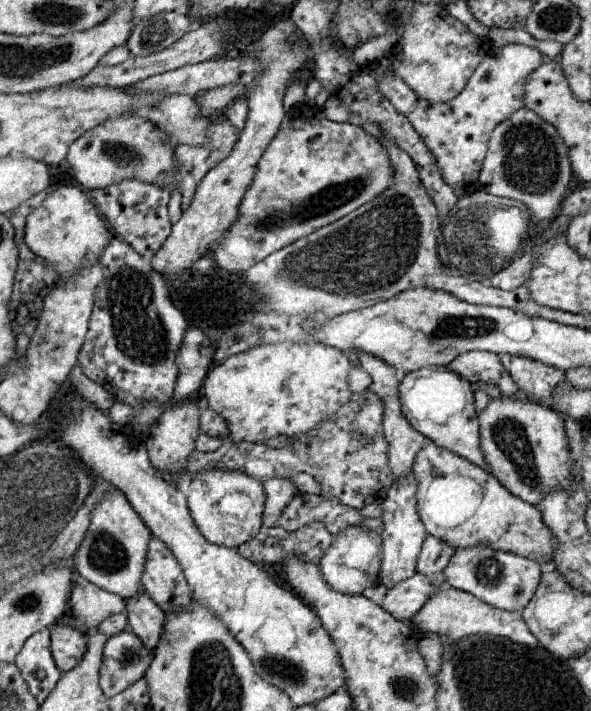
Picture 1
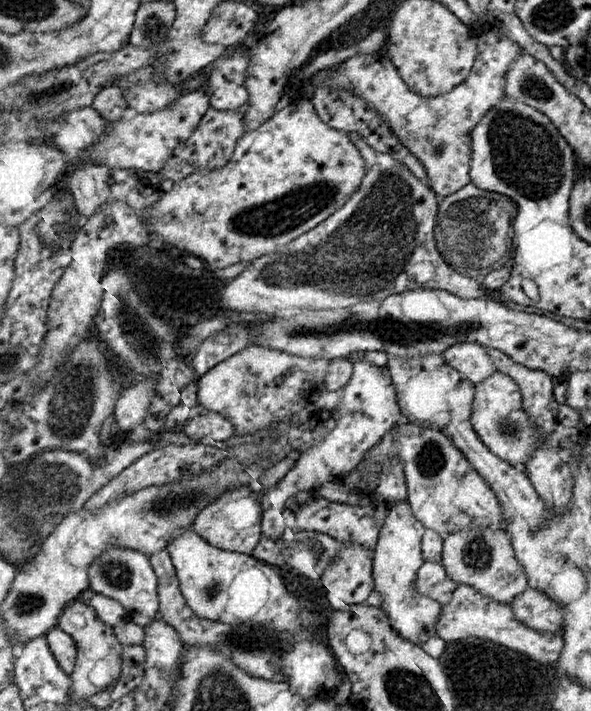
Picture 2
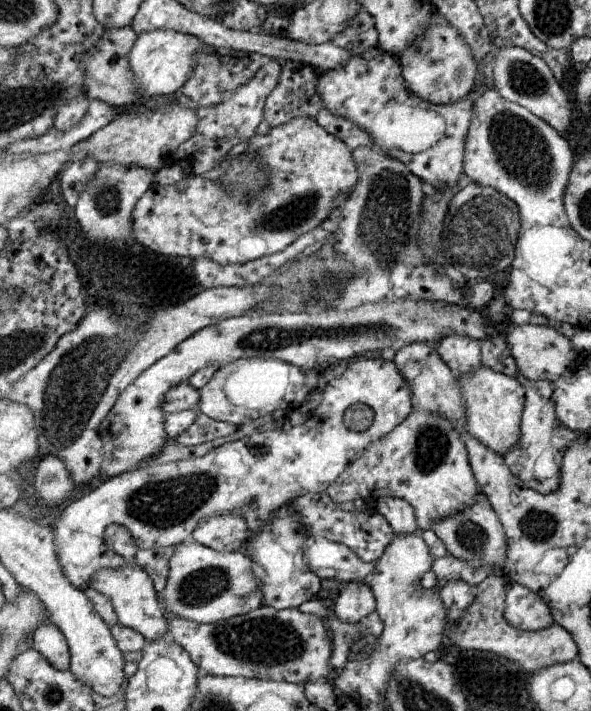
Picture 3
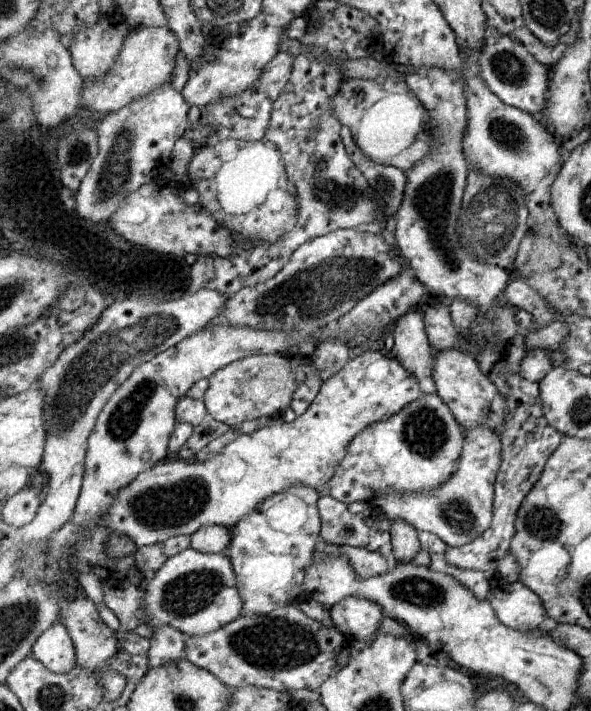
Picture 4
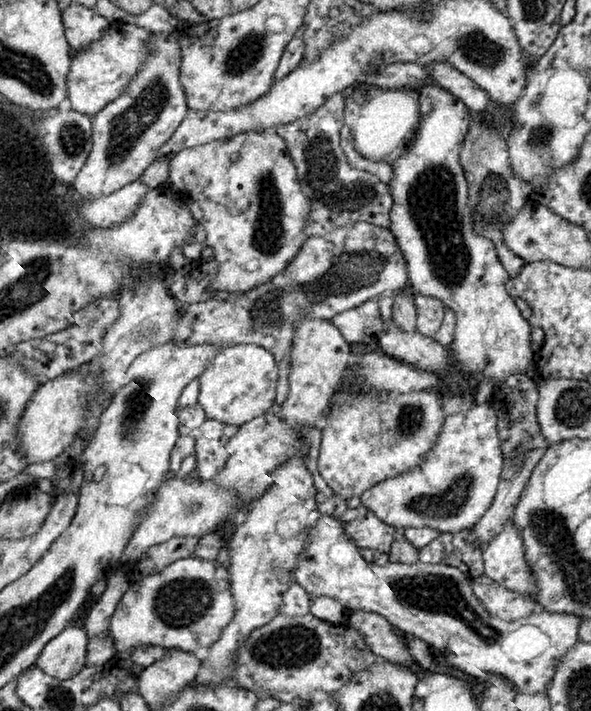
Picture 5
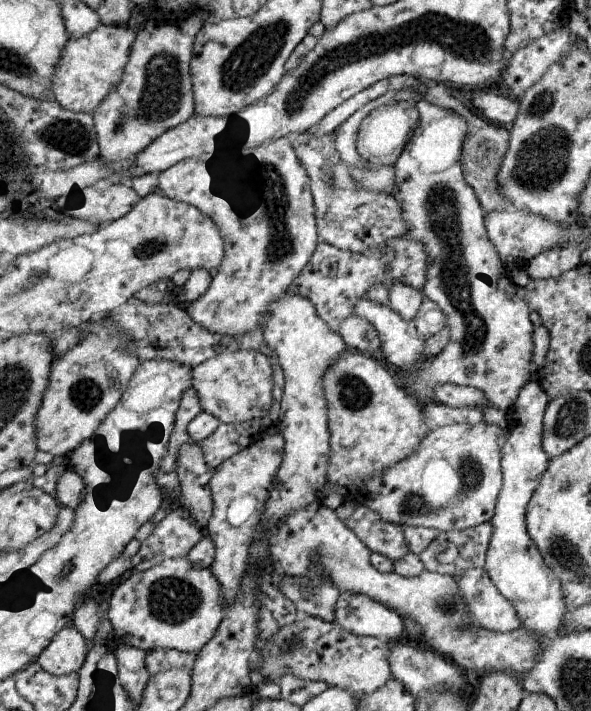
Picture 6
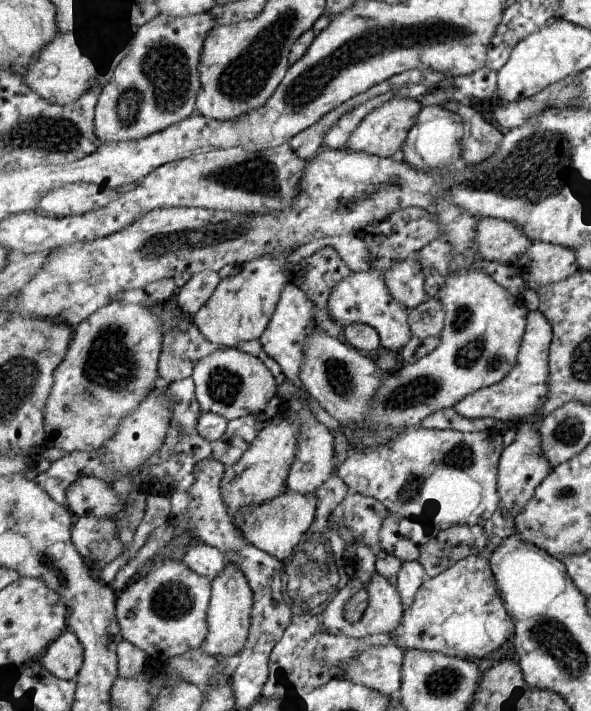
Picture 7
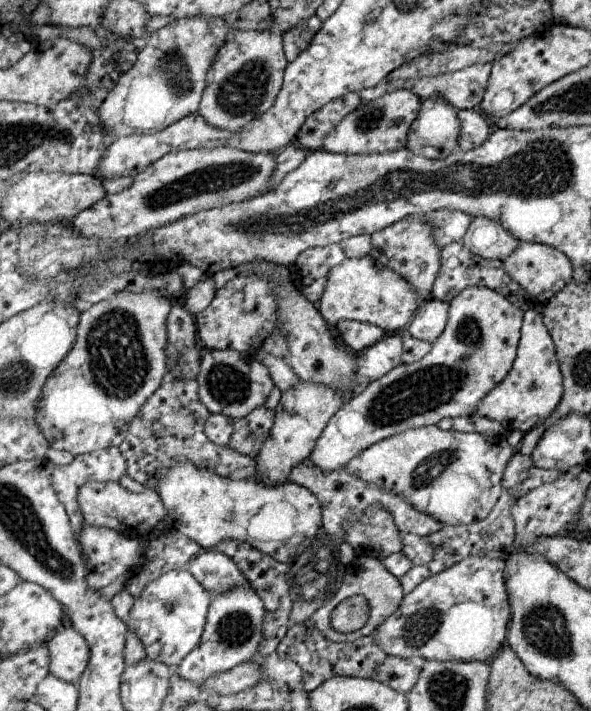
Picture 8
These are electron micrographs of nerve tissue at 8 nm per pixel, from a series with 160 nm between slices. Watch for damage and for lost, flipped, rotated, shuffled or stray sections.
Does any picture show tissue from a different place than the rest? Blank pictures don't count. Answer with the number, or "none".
none

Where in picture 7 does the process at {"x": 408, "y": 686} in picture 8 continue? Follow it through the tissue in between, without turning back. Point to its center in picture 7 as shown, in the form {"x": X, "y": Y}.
{"x": 381, "y": 668}

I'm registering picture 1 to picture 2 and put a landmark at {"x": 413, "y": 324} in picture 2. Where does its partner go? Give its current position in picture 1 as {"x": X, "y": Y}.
{"x": 416, "y": 328}

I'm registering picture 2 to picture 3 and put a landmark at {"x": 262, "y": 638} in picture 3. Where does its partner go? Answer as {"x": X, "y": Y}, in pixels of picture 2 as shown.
{"x": 265, "y": 642}

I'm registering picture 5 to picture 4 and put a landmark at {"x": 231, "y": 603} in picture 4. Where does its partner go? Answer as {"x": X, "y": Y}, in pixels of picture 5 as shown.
{"x": 234, "y": 606}

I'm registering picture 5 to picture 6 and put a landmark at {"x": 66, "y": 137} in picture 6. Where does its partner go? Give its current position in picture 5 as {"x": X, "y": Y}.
{"x": 63, "y": 134}

